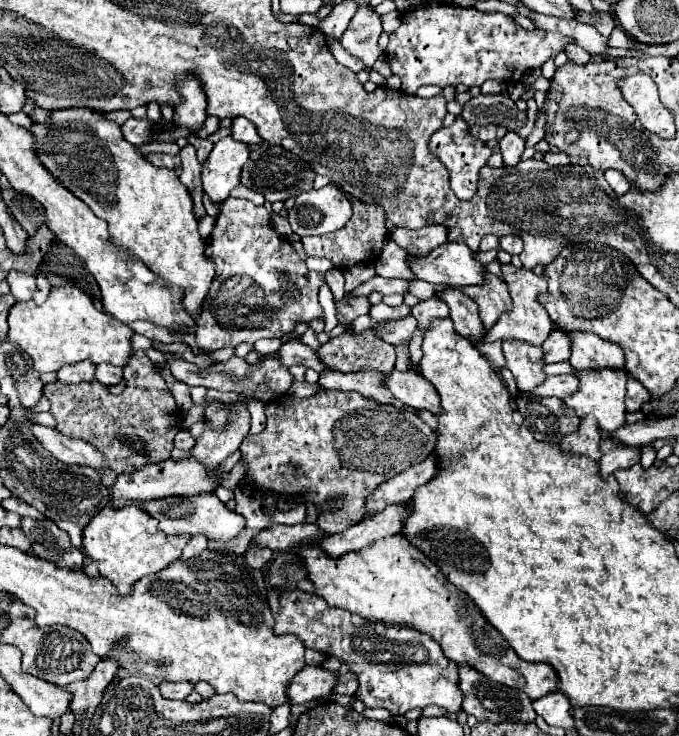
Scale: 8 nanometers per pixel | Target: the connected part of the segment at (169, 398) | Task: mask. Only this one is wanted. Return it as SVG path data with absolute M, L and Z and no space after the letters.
M52 382L52 394L46 392L48 388L50 386L44 386L44 394L50 398L50 412L56 420L56 430L70 438L82 438L104 454L108 470L100 470L100 480L108 490L116 484L116 476L138 472L144 466L158 464L172 456L174 436L180 426L176 418L176 402L170 390L124 388L116 400L116 396L100 386L100 382L84 382L80 386Z

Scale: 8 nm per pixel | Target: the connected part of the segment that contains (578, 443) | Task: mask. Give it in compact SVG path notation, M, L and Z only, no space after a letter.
M590 414L580 422L580 428L560 442L560 450L564 454L582 454L592 460L600 460L600 440L602 440L602 430L596 422L596 418Z

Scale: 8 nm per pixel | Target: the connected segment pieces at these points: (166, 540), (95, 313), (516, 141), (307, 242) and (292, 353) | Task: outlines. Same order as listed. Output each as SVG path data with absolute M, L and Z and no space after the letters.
M138 506L102 508L82 532L82 552L98 564L98 572L112 580L120 594L128 594L132 584L146 574L156 574L170 562L178 560L188 538L186 536L164 536L156 520L150 514L144 514Z
M72 284L52 288L42 306L36 306L32 300L16 302L8 314L8 326L8 340L18 344L34 360L34 370L38 372L56 372L64 364L82 360L126 366L132 356L134 330L110 314L96 310L92 298Z
M508 132L500 142L500 152L502 152L502 162L504 166L516 166L520 162L520 156L524 152L524 144L526 140L514 132Z
M356 200L354 202L354 214L352 218L346 222L344 228L330 232L330 234L322 234L322 236L308 236L302 238L304 250L308 256L318 256L318 258L328 258L336 268L348 268L354 266L356 262L376 262L378 254L382 252L384 240L388 230L384 228L384 208L380 204L366 204Z
M286 342L286 344L282 344L282 348L280 348L280 364L284 366L284 368L290 368L290 366L298 366L298 364L302 364L302 366L306 366L306 368L312 368L312 370L316 370L316 372L322 372L322 370L326 370L326 366L322 366L320 364L320 358L316 358L318 354L310 348L310 346L306 346L306 344L302 344L302 342Z

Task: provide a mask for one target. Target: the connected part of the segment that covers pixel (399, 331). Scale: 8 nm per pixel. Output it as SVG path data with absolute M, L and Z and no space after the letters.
M406 316L398 320L386 320L386 322L372 322L370 330L384 342L396 346L396 342L410 342L410 336L416 328L416 318Z

